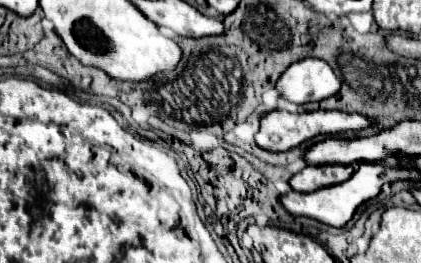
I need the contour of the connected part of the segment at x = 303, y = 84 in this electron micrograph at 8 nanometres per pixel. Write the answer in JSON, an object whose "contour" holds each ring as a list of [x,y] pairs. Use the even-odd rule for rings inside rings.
{"contour":[[[305,58],[291,64],[279,78],[281,96],[293,104],[307,104],[333,96],[341,80],[331,66],[319,58]]]}

